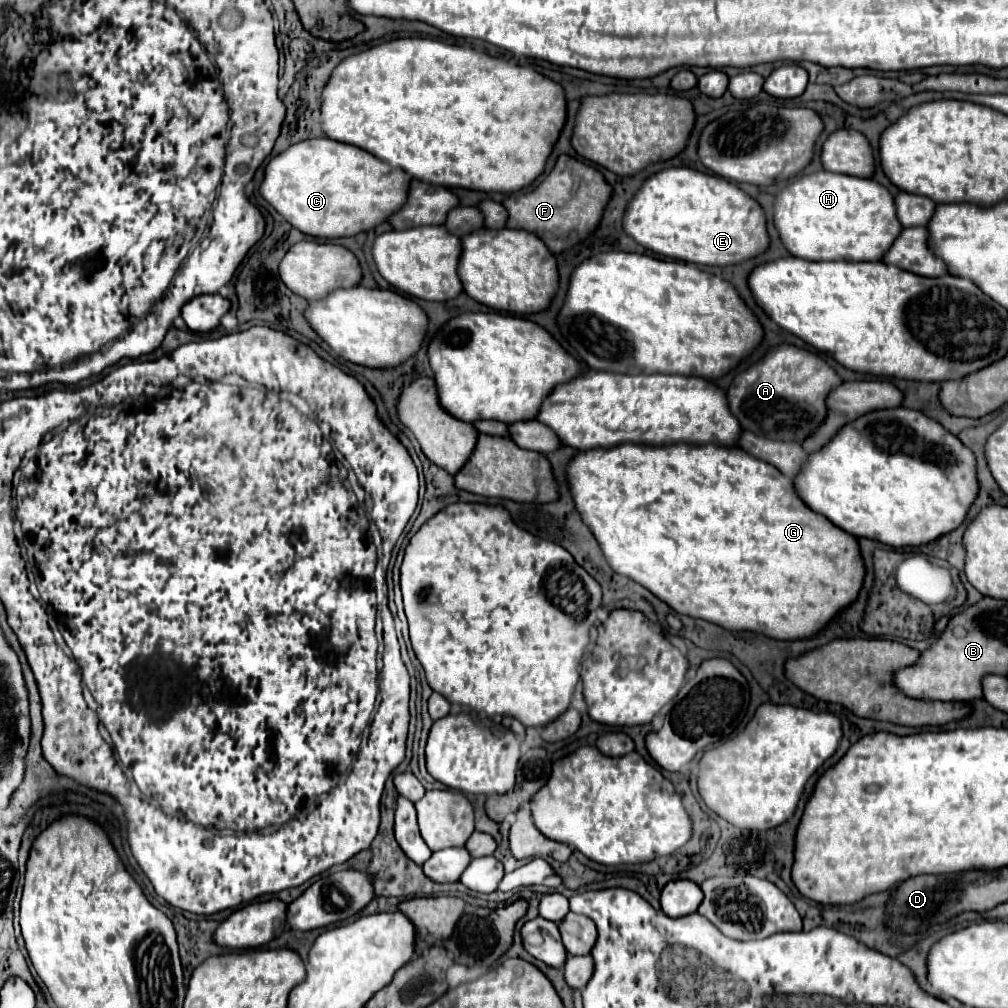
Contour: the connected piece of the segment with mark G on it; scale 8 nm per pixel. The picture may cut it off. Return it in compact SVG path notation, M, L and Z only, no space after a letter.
M624 443L616 445L612 449L592 449L586 453L578 453L568 463L568 479L570 479L570 491L576 501L576 507L584 519L584 523L590 527L594 537L598 539L610 567L634 579L648 591L652 591L658 599L668 603L678 615L688 615L694 619L704 619L708 623L720 625L728 631L754 631L762 633L766 637L778 639L778 641L796 641L796 639L812 639L816 633L820 633L842 609L852 605L858 599L858 593L864 583L866 567L864 559L860 555L858 539L840 527L836 527L832 521L828 521L824 515L812 511L796 493L794 479L788 475L782 475L776 467L772 467L766 461L754 459L750 453L742 451L740 447L718 447L718 445L668 445L668 447L648 447L648 445L634 445Z

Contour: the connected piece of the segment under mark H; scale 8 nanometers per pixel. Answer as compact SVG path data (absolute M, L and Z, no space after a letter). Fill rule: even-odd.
M830 171L788 181L776 195L774 223L786 249L808 261L880 261L904 229L884 185Z

